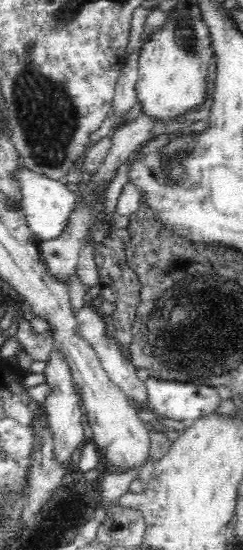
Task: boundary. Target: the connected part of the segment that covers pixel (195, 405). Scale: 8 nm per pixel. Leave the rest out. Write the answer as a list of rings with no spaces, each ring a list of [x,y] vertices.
[[[145,380],[150,404],[160,416],[176,422],[192,422],[218,408],[221,398],[217,388],[204,384],[186,384],[172,380]]]

